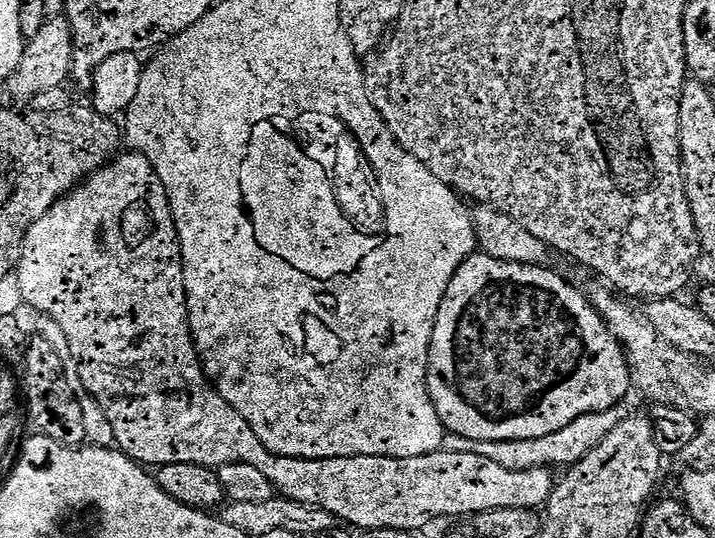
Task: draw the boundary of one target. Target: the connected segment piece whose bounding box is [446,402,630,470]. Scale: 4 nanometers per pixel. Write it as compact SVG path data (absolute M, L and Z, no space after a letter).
M627 403L615 404L605 412L587 412L579 416L570 426L558 430L558 434L546 434L546 438L530 438L529 440L507 440L506 442L482 442L481 440L467 440L458 435L449 435L446 448L449 452L465 452L466 454L482 454L482 458L490 458L490 462L498 462L498 466L506 466L510 470L530 470L531 468L563 469L578 463L583 456L590 454L598 442L604 438L619 423L630 416Z

